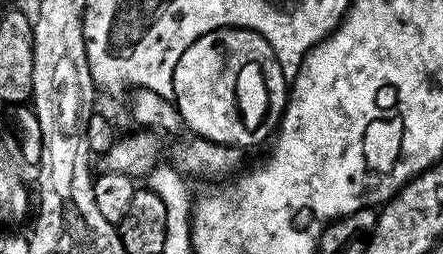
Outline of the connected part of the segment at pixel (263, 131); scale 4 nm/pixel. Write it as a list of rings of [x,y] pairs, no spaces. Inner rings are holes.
[[[218,27],[216,31],[210,31],[197,37],[197,41],[193,41],[193,45],[189,45],[189,49],[185,49],[185,53],[181,53],[181,61],[177,61],[177,69],[173,73],[173,102],[183,118],[184,128],[192,134],[200,135],[203,139],[209,139],[214,143],[228,143],[231,147],[250,149],[250,147],[257,146],[258,143],[265,142],[264,144],[266,144],[276,134],[281,118],[280,113],[287,108],[288,94],[289,80],[285,77],[269,41],[265,41],[265,37],[261,37],[248,27]]]

